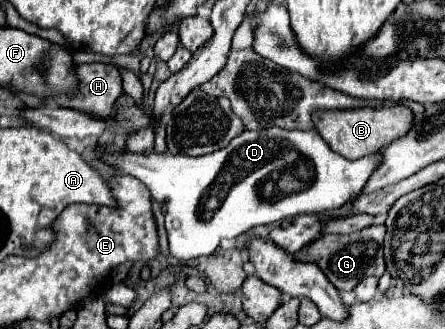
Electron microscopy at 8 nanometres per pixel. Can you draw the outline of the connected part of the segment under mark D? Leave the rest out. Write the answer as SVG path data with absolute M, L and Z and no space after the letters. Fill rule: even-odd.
M279 126L259 132L245 130L233 138L229 146L197 158L171 152L109 152L101 144L97 144L95 150L105 164L141 180L149 188L153 200L161 204L173 266L185 264L191 258L211 256L223 238L237 238L255 226L273 224L301 214L333 212L357 198L373 170L381 164L381 152L351 162L335 154L315 130L281 130ZM299 162L309 162L313 166L313 180L309 186L285 194L275 204L267 202L261 186L285 170L295 170Z

